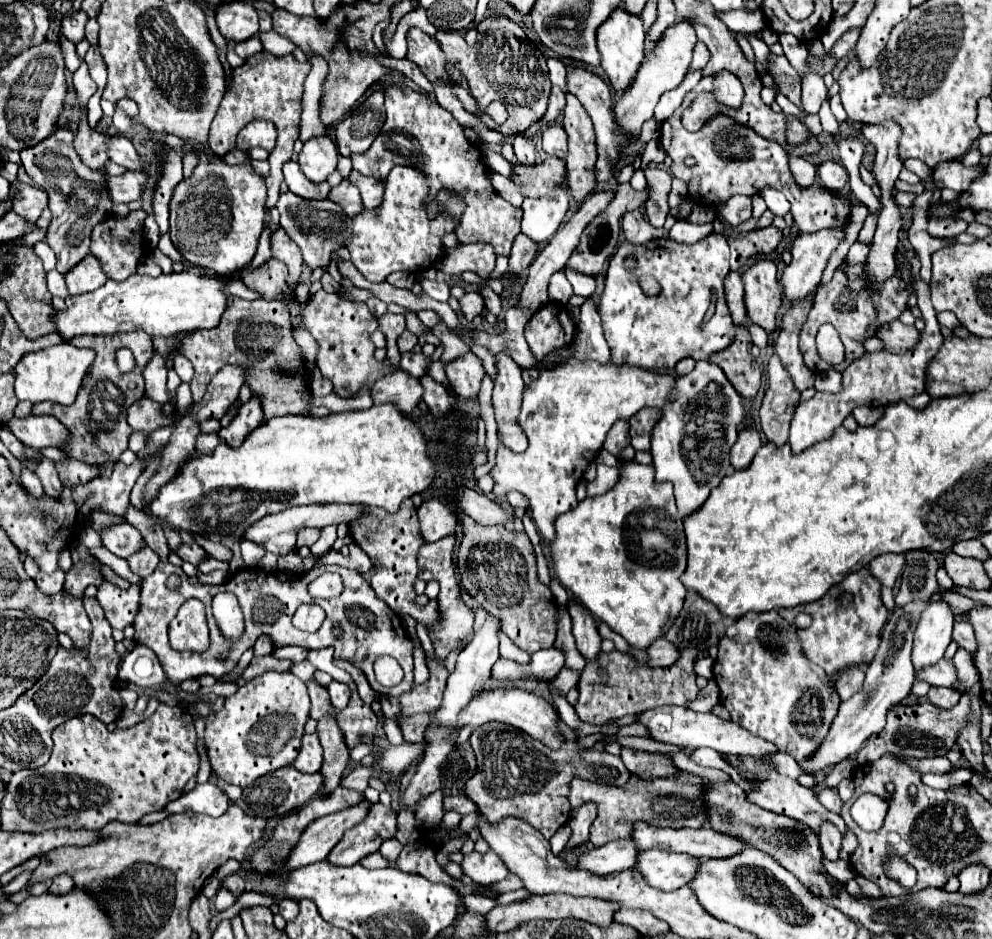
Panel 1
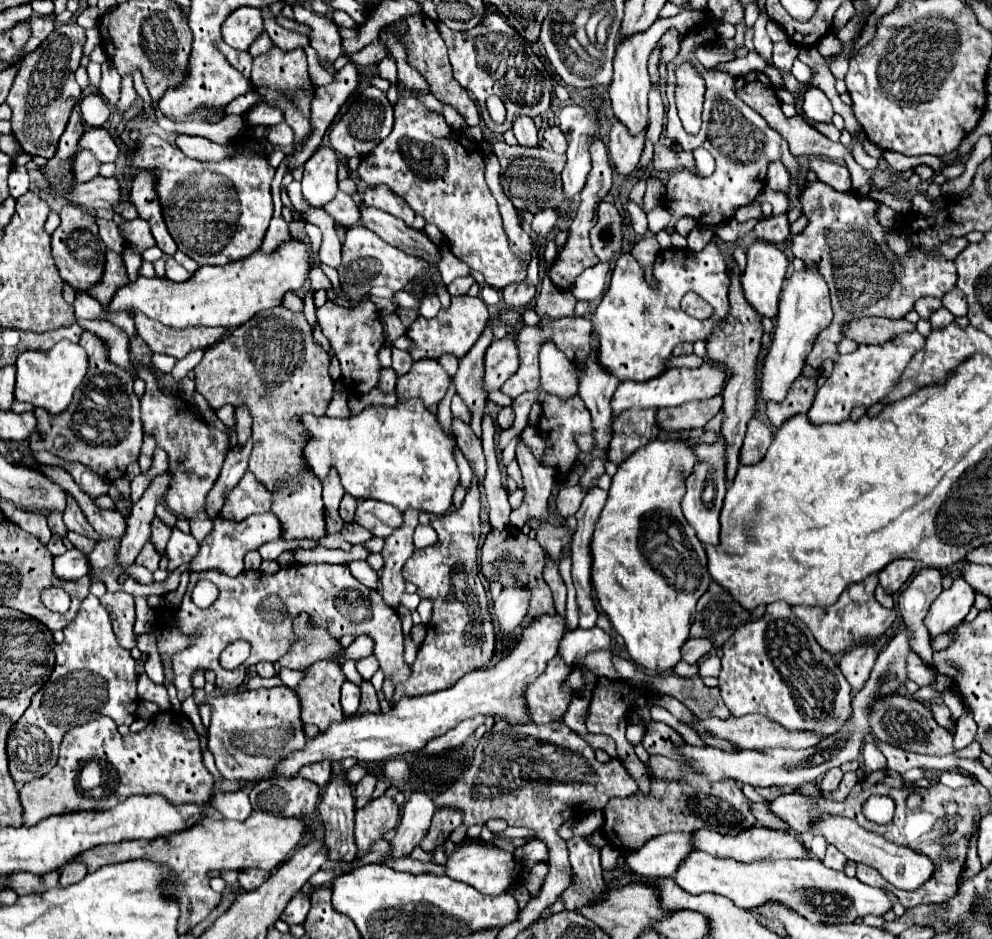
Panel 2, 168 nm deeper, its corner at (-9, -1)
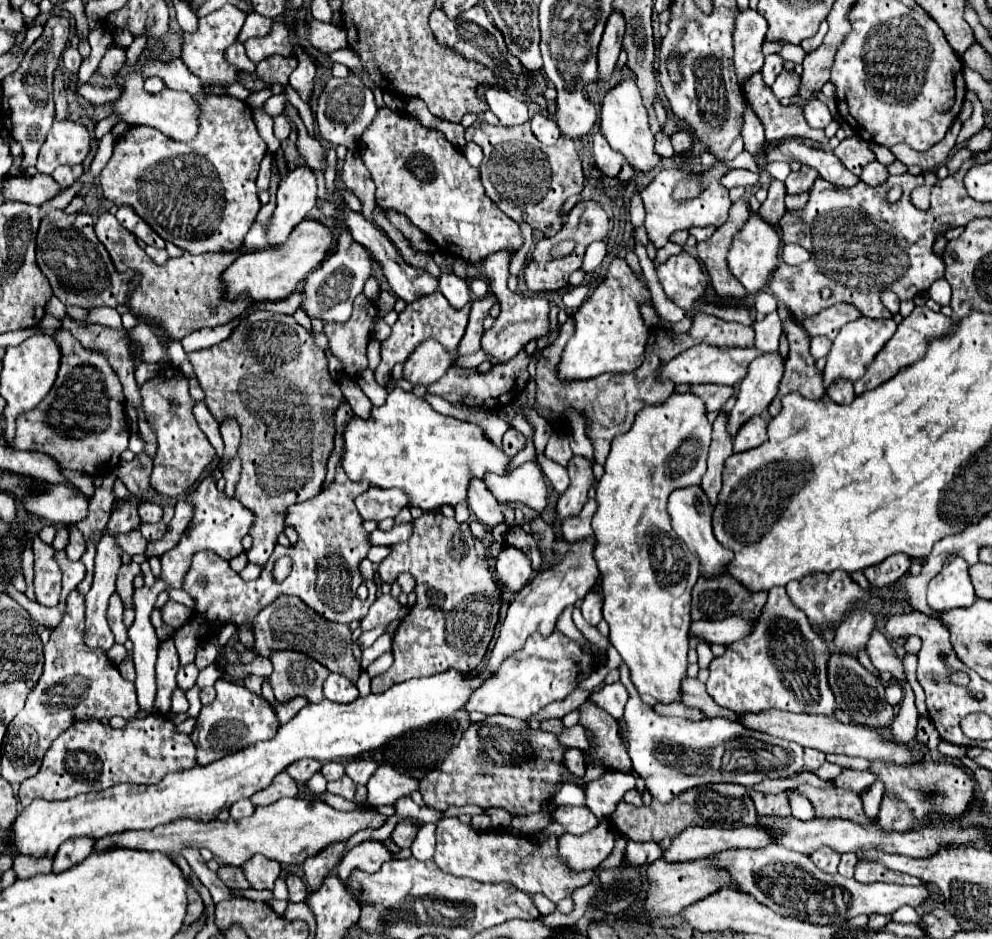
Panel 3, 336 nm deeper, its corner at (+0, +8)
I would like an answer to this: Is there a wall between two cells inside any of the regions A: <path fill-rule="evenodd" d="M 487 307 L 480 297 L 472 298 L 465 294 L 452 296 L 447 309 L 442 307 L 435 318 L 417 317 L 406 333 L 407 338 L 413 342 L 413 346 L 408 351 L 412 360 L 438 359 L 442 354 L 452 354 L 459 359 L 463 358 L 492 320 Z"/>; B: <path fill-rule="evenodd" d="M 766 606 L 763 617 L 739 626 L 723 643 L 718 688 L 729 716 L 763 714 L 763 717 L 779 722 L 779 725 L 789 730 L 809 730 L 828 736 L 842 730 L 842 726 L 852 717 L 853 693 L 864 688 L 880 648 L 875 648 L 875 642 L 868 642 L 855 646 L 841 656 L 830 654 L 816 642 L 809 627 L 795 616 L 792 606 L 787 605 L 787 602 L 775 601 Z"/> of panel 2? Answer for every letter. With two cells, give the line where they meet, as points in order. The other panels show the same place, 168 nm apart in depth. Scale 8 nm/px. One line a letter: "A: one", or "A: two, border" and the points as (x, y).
A: one
B: two, border (839, 656), (837, 659), (838, 668), (853, 692)

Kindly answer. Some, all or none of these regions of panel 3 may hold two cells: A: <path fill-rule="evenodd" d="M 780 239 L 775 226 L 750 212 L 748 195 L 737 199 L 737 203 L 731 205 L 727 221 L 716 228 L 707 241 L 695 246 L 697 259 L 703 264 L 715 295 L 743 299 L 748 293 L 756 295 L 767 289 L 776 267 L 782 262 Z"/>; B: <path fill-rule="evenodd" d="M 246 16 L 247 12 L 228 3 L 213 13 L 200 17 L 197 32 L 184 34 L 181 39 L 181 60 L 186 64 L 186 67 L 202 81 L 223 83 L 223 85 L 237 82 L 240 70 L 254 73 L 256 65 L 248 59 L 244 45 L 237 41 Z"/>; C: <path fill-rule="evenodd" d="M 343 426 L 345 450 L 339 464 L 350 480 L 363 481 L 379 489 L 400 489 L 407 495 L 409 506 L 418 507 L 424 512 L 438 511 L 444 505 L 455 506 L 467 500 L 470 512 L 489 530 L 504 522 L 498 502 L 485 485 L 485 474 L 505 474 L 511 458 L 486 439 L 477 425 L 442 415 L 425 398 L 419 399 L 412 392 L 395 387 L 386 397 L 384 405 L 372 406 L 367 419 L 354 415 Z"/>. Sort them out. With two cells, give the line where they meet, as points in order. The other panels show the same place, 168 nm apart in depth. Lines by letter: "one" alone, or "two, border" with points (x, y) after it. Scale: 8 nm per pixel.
A: two, border (753, 214), (733, 237), (726, 255), (729, 271), (747, 293)
B: two, border (236, 41), (224, 51), (223, 58), (239, 70)
C: two, border (484, 480), (475, 476), (469, 482), (466, 491), (467, 499)

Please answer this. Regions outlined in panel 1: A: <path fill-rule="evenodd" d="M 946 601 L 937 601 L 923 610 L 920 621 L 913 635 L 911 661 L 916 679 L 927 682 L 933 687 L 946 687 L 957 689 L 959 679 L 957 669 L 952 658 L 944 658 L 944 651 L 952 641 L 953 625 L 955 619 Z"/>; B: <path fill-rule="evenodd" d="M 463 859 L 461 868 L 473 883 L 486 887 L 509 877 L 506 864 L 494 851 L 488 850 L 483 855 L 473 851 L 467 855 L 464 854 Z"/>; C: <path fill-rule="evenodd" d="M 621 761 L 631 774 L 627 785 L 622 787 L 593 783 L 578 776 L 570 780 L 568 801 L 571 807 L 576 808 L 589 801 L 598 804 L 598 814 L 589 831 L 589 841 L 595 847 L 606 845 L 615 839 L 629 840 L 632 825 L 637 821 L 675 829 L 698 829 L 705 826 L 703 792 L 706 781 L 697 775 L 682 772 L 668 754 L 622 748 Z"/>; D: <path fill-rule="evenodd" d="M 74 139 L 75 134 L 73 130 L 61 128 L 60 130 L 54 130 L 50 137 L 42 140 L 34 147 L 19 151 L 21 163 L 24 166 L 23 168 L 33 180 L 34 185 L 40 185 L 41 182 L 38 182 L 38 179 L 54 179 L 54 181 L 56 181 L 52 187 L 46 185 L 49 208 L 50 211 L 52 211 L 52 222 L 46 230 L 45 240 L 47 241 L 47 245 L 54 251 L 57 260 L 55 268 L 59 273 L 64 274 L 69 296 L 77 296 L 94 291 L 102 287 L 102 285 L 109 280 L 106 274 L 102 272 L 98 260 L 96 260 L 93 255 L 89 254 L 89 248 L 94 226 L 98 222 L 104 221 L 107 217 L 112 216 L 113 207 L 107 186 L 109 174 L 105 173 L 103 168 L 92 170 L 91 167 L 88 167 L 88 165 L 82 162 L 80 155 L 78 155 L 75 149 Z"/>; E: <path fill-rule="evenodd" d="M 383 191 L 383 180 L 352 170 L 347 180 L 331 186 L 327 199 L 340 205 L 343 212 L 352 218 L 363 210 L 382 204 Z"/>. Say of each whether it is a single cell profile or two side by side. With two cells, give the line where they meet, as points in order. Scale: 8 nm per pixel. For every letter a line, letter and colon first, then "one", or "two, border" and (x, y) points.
A: two, border (943, 658), (923, 668), (916, 675)
B: one
C: two, border (682, 772), (651, 779), (645, 779), (636, 774), (631, 775)
D: two, border (89, 255), (78, 261), (64, 274)
E: two, border (347, 180), (358, 190), (363, 209)

